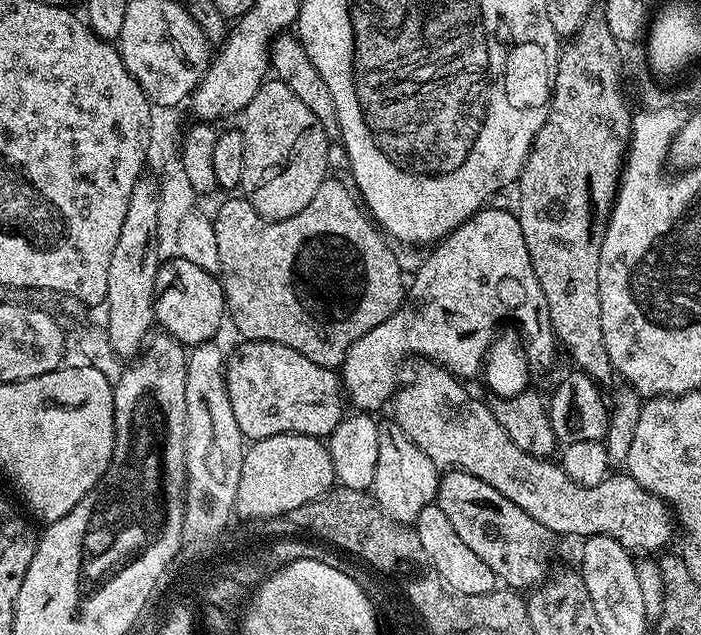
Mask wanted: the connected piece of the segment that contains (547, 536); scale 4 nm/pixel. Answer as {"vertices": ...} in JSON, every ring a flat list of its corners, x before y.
{"vertices":[[448,470,440,477,434,503,440,507,442,514,446,514,450,526,454,526,454,531,458,533,458,538,462,538,462,542,466,542,466,546,470,546,470,550,474,550,474,554,478,554,478,558,482,558,482,562,490,566,490,570,501,585,517,592,524,592,536,588,548,579,550,575,548,559,552,556,554,533,546,526,542,526,542,522,530,518,530,514,526,514,522,506,498,494,494,486,486,486,486,482,482,482,482,478,474,478,474,474]]}

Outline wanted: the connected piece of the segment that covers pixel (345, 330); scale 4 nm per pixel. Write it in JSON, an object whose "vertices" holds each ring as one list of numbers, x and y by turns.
{"vertices":[[335,178,324,180,306,210,285,220,262,218,247,198,228,200,214,212,214,234,218,238,220,259,218,276,224,285,230,324,232,320,245,341,278,342,290,346,290,350,298,350,298,354,310,358,310,362,333,370,339,369,350,346,354,346,362,334,386,322,386,318,400,308,406,295,406,276,404,280,400,260,391,248,393,245,370,219,353,189,345,184]]}

